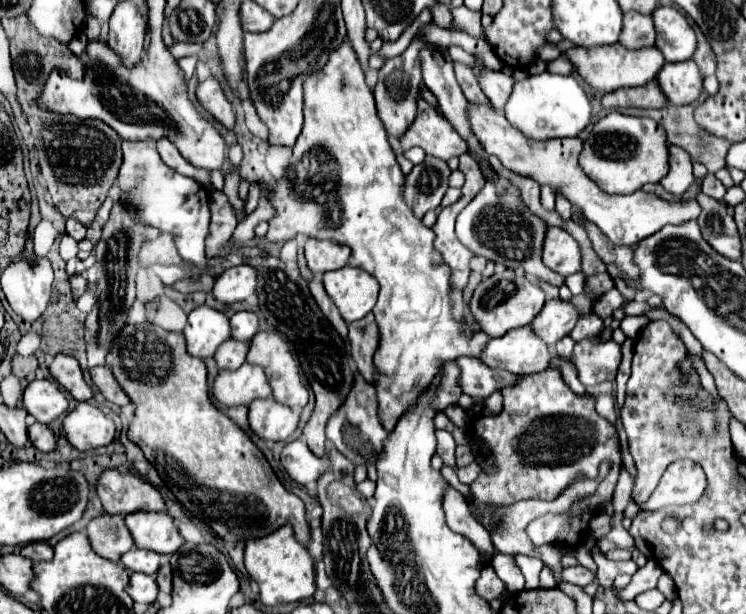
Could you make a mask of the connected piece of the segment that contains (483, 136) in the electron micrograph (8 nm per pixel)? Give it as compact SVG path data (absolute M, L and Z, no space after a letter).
M468 102L468 124L478 142L482 144L484 152L490 156L498 156L500 162L524 176L532 176L540 184L550 184L554 190L560 190L572 206L580 208L584 216L594 222L614 244L628 244L634 246L646 236L652 236L666 224L682 224L688 220L698 218L700 206L696 200L684 202L666 202L654 194L646 194L644 190L636 190L630 196L612 196L600 190L580 168L578 154L582 150L580 138L558 138L558 140L530 140L522 136L518 128L510 126L502 112L496 112L492 106L482 106Z

